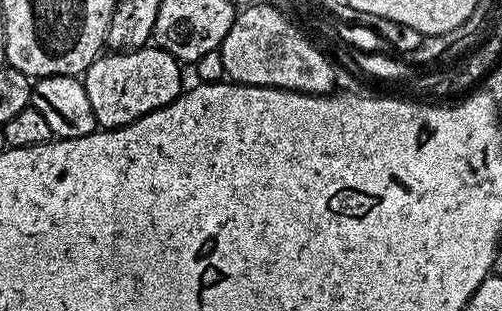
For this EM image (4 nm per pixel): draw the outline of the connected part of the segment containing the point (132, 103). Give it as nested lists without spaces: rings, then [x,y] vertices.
[[[154,45],[100,54],[82,76],[96,124],[103,129],[127,127],[133,121],[169,105],[185,90],[182,70],[179,60]]]

